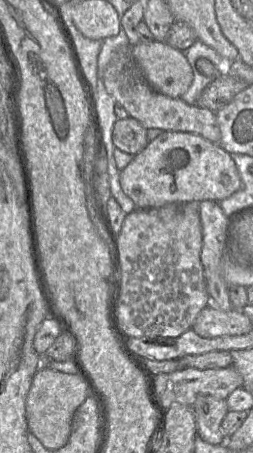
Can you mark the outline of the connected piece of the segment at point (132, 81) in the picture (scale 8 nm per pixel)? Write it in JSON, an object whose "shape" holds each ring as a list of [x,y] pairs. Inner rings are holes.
{"shape":[[[132,45],[117,49],[104,72],[105,89],[117,104],[121,105],[132,117],[146,129],[158,128],[163,131],[181,131],[197,134],[213,143],[219,143],[221,132],[216,112],[190,105],[181,98],[171,98],[155,91],[145,80],[132,55]]]}

